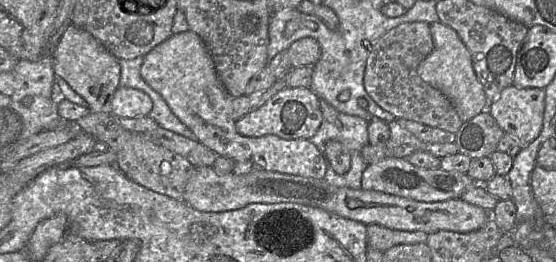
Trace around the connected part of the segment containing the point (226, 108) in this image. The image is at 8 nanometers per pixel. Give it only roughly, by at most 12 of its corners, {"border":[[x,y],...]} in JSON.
{"border":[[191,30],[144,56],[141,77],[219,156],[323,179],[310,139],[239,134],[233,97]]}

